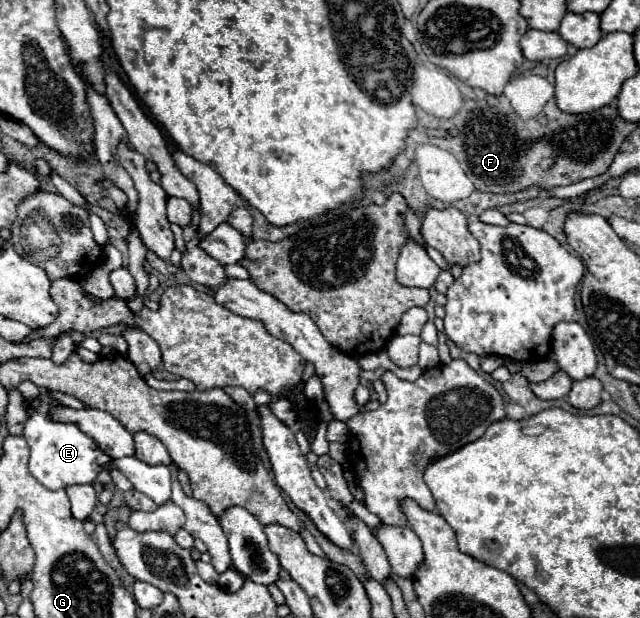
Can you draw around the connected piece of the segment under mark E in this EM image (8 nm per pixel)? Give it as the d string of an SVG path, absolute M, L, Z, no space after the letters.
M42 394L40 398L42 398L42 406L28 418L24 426L24 438L30 446L30 462L28 462L30 474L48 490L60 490L70 484L92 484L100 468L108 470L112 458L106 456L90 436L78 430L78 426L52 422L48 410L50 404L58 404L58 402L54 402L48 394Z

